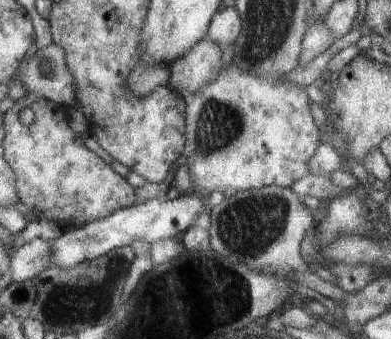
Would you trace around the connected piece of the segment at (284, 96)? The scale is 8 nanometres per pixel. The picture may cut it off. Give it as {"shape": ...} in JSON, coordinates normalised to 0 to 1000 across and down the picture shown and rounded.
{"shape":[[[593,186],[586,201],[578,195],[568,198],[558,233],[545,248],[535,248],[494,274],[483,265],[468,268],[468,289],[478,304],[478,428],[471,434],[468,457],[478,466],[481,513],[491,528],[488,572],[504,572],[522,587],[550,560],[581,569],[588,563],[639,560],[647,555],[688,549],[744,555],[754,534],[793,513],[788,496],[790,472],[801,463],[801,454],[811,448],[816,425],[831,416],[831,389],[811,372],[808,351],[801,345],[798,327],[793,324],[795,295],[785,280],[780,260],[770,260],[749,242],[724,233],[724,224],[716,218],[701,218],[683,230],[645,224],[611,209]]]}

